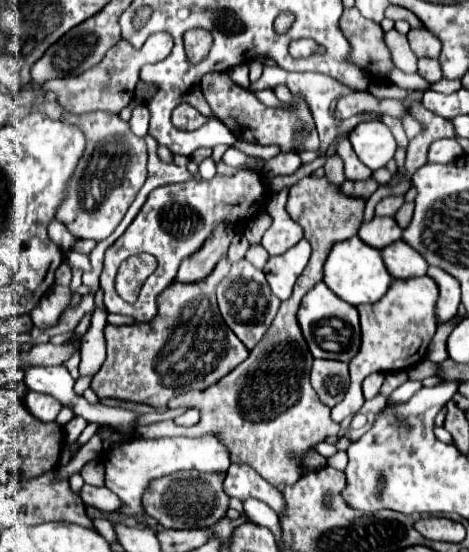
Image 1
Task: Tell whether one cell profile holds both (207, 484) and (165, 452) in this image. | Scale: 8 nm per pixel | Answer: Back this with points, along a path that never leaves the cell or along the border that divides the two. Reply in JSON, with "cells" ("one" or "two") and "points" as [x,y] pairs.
{"cells":"two","points":[[145,517],[146,511],[143,507],[143,495],[155,479],[184,470],[225,474]]}

